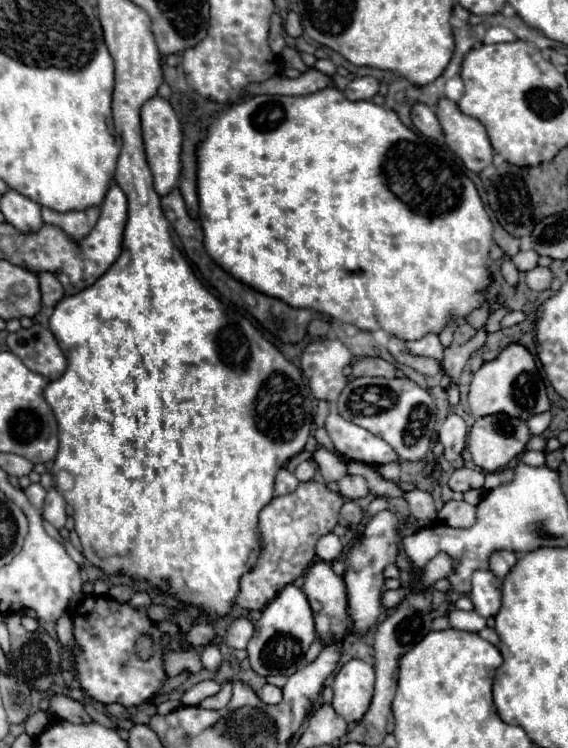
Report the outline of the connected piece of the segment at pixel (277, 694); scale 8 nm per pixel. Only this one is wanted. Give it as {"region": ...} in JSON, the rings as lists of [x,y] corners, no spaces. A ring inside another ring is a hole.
{"region":[[[264,684],[258,692],[260,700],[266,702],[266,704],[278,704],[282,700],[282,690],[278,686],[272,686],[272,684]]]}

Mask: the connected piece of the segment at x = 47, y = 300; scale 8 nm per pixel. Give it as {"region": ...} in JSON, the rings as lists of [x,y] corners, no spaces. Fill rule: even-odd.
{"region":[[[42,272],[38,274],[38,280],[40,280],[40,292],[42,292],[42,304],[52,308],[62,296],[64,296],[64,288],[60,286],[58,278],[50,272]]]}

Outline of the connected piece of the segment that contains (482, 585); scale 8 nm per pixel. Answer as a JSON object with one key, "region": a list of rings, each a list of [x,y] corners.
{"region":[[[476,570],[472,574],[472,590],[468,598],[480,616],[496,616],[502,602],[502,580],[496,578],[490,570]]]}

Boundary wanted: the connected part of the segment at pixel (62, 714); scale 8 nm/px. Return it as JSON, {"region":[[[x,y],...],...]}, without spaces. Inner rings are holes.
{"region":[[[54,696],[50,702],[50,712],[66,722],[72,724],[88,724],[92,722],[92,718],[88,716],[88,712],[84,710],[84,706],[68,696]]]}

